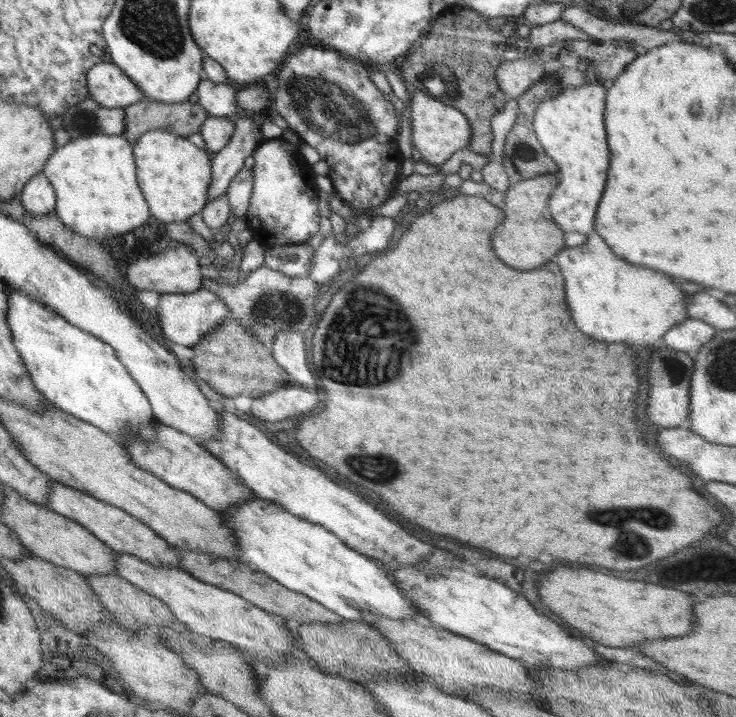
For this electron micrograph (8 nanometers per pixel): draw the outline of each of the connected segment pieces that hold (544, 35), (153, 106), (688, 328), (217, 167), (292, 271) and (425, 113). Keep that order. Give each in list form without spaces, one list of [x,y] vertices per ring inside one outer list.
[[[562,19],[531,27],[528,36],[528,49],[521,52],[521,58],[530,60],[536,48],[562,42],[562,40],[566,39],[587,41],[590,39],[590,35],[566,21],[562,22]]]
[[[148,97],[124,107],[124,111],[126,127],[122,136],[131,145],[149,130],[166,129],[187,137],[198,132],[210,116],[199,102],[166,103]]]
[[[688,317],[684,322],[673,326],[664,334],[664,342],[661,342],[662,346],[674,350],[682,350],[693,354],[698,351],[698,348],[706,342],[710,342],[714,336],[716,336],[718,330],[715,326],[708,324],[697,318]]]
[[[249,116],[234,117],[235,131],[230,142],[212,155],[211,180],[206,204],[224,194],[236,173],[244,168],[244,160],[252,156],[256,147],[265,140],[262,124]]]
[[[298,243],[265,249],[264,265],[286,276],[307,276],[312,268],[312,256],[316,247],[310,243]]]
[[[423,91],[414,93],[409,106],[412,114],[411,139],[417,159],[435,166],[442,165],[454,152],[470,144],[470,123],[461,110]]]

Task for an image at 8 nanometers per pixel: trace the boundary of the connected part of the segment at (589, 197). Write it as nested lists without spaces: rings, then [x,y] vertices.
[[[605,82],[564,89],[556,98],[542,101],[533,117],[533,131],[546,154],[558,165],[558,184],[548,200],[548,211],[565,232],[594,232],[594,218],[608,178],[608,146],[604,128]]]

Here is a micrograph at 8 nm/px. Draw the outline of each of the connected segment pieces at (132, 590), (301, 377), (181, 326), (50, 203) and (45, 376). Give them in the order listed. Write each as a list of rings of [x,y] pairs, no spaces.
[[[116,574],[88,575],[85,577],[87,578],[88,584],[92,586],[92,590],[94,590],[96,596],[98,596],[99,602],[114,614],[114,621],[124,625],[130,632],[132,630],[140,631],[142,627],[150,625],[154,625],[157,628],[172,628],[176,632],[186,629],[186,625],[175,617],[175,614],[168,606],[154,598],[154,596],[151,596],[151,594],[134,586],[126,579],[120,578]]]
[[[298,330],[278,333],[272,344],[272,356],[274,360],[294,378],[300,386],[314,386],[316,378],[308,368],[306,360],[306,343],[304,334]]]
[[[206,289],[192,293],[161,294],[157,305],[158,321],[164,337],[176,344],[194,348],[202,337],[206,337],[217,326],[230,317],[230,309],[217,294]]]
[[[42,172],[34,175],[19,194],[22,208],[34,215],[46,215],[55,210],[56,196],[50,181]]]
[[[6,279],[1,280],[5,284],[5,294],[9,296],[9,326],[12,329],[13,342],[36,390],[59,409],[89,422],[105,433],[116,433],[123,439],[137,438],[141,442],[150,442],[150,439],[154,439],[154,423],[157,419],[154,417],[151,404],[138,382],[118,360],[115,350],[106,342],[70,324],[48,305],[26,296]]]

